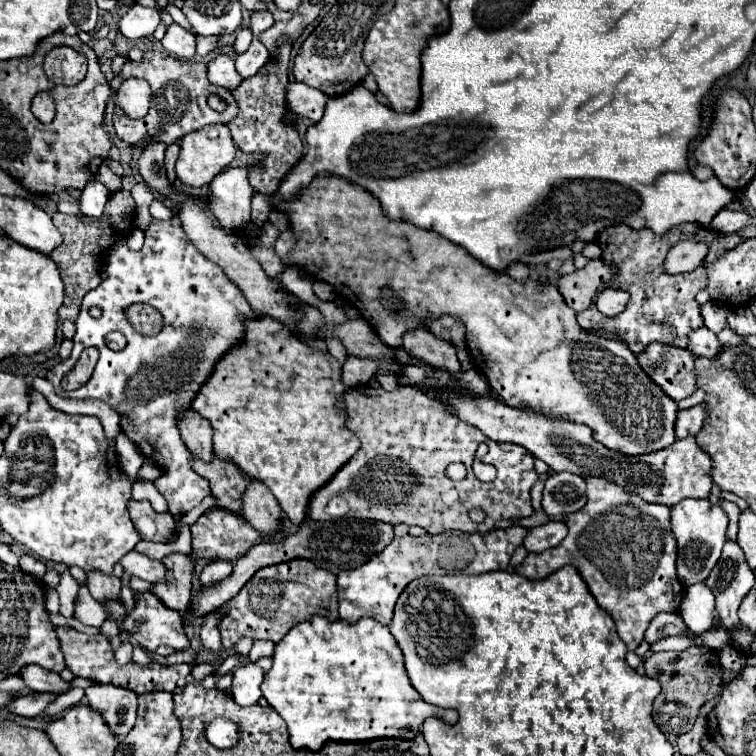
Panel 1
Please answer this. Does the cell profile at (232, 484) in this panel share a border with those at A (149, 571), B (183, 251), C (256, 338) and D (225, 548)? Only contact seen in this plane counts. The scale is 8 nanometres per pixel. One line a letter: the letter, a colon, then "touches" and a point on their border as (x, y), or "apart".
A: apart
B: touches (200, 475)
C: touches (235, 465)
D: touches (227, 510)

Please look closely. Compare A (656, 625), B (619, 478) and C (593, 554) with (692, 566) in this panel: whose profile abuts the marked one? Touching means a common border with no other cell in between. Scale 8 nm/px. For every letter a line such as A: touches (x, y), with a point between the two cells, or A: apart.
A: apart
B: touches (688, 498)
C: touches (676, 550)

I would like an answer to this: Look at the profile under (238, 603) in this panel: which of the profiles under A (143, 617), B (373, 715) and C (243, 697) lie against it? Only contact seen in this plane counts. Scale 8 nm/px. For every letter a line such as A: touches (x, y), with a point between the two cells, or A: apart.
A: apart
B: touches (306, 619)
C: apart

